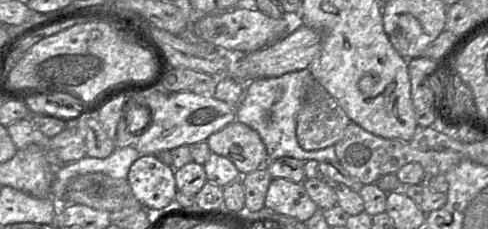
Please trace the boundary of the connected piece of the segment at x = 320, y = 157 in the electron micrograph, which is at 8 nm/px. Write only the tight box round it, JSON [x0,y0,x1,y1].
[214,69,338,161]

